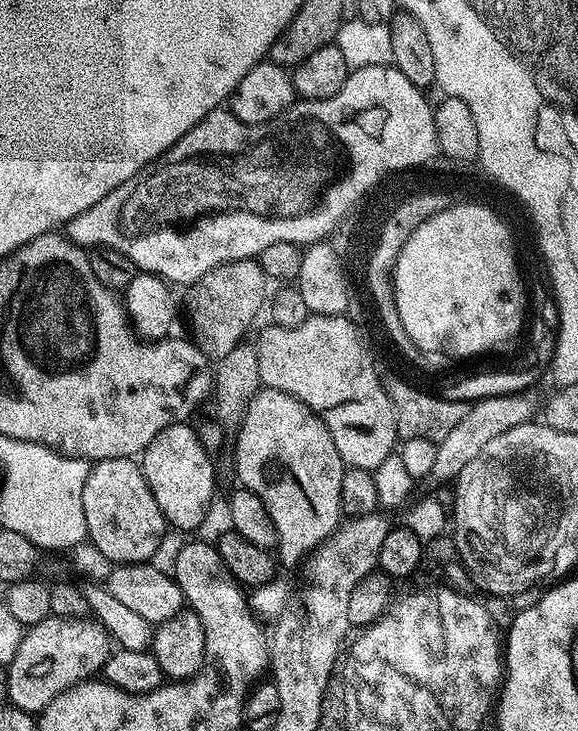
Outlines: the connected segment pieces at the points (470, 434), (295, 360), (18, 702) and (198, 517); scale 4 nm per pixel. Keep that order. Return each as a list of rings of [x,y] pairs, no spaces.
[[[517,394],[486,397],[473,403],[466,418],[462,418],[462,422],[458,422],[458,426],[454,426],[454,430],[450,430],[450,434],[446,434],[446,438],[438,442],[438,455],[434,461],[431,479],[440,480],[436,482],[455,481],[462,474],[462,470],[466,470],[466,466],[470,466],[470,462],[474,462],[474,458],[482,454],[482,446],[486,446],[486,442],[498,438],[498,434],[506,434],[506,430],[514,430],[514,426],[529,423],[528,404],[523,399],[523,395]]]
[[[309,315],[306,322],[293,328],[267,326],[260,332],[260,341],[255,341],[258,374],[265,388],[282,390],[298,398],[313,412],[322,414],[324,425],[338,446],[338,454],[349,468],[375,470],[387,456],[393,455],[398,444],[394,410],[386,390],[379,384],[379,376],[372,365],[370,352],[360,341],[361,329],[348,321],[347,315],[317,316]]]
[[[47,616],[21,635],[18,650],[6,665],[11,707],[40,713],[70,686],[95,677],[113,651],[112,637],[99,620],[83,616]]]
[[[191,423],[175,424],[159,432],[150,442],[150,446],[142,453],[144,477],[150,486],[150,494],[154,494],[154,502],[158,502],[158,510],[162,510],[165,521],[182,531],[188,532],[196,528],[208,516],[208,507],[212,504],[212,495],[216,492],[216,468],[212,465],[213,457],[203,448]]]

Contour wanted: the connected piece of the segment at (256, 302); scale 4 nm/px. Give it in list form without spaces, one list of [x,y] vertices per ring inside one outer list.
[[[254,258],[231,260],[212,268],[187,287],[182,304],[190,326],[190,339],[209,361],[215,362],[230,354],[241,343],[259,310],[265,305],[268,278]]]

